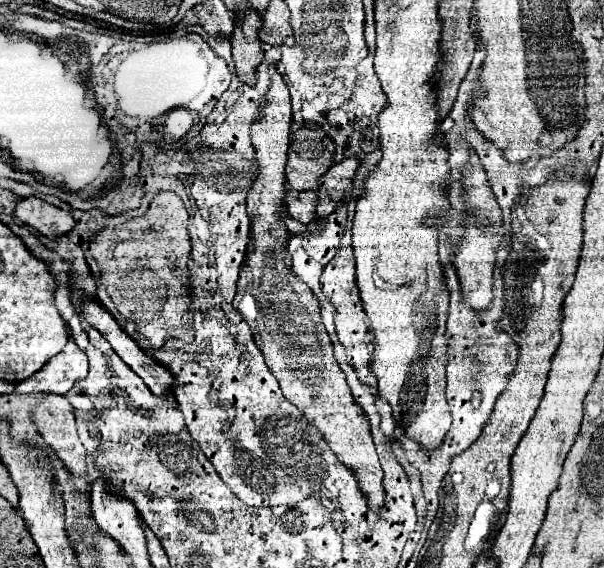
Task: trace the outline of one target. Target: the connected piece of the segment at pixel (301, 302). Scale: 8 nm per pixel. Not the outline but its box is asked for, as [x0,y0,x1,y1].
[237,64,385,514]

